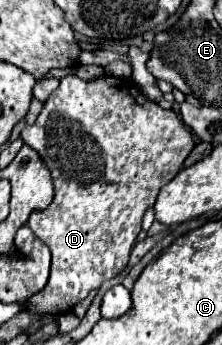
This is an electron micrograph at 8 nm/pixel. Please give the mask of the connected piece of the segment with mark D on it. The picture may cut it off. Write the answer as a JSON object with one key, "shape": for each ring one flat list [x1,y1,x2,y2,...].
{"shape":[[73,74,65,76,59,84,59,88,47,98,39,118,31,124,31,126,25,126,25,130,21,132,21,138,25,140,25,144,29,144,33,150,37,150,43,158,43,162,49,166,51,170,51,176,53,176,53,186,55,186,55,198,53,202,49,204,49,208,45,210,37,210,35,214,29,216,29,222,27,226,31,228,31,232,49,246,51,254,53,254,53,264,51,264,51,276,49,276,49,282,47,286,33,294,31,298,27,298,27,306,25,306,25,312,31,314,31,316,59,316,59,312,69,312,73,310,81,300,87,298,87,294,91,290,99,290,99,286,117,276,121,270,125,270,127,262,129,262,129,254,135,246,135,240,137,240,137,234,141,232,141,220,143,220,143,214,149,206,155,204,155,198,159,194,159,190,171,182,171,178,181,170,183,166,183,160,189,156,189,152,193,150,195,146,195,140,193,140,193,134,185,128,185,124,181,122,181,118,173,112,173,110,163,110,157,102,149,100,145,94,141,94,141,90,137,88,137,84,131,80,131,78,113,78,113,76,99,76,95,80,81,80]]}

